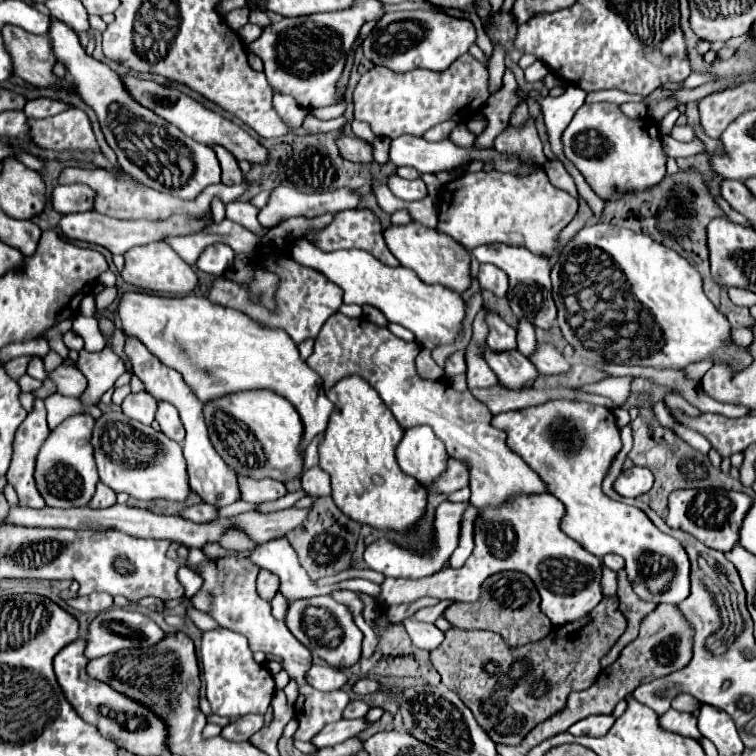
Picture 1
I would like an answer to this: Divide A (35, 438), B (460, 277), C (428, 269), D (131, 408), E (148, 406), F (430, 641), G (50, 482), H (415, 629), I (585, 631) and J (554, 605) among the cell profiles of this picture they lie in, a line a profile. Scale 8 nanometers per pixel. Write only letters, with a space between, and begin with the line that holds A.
A
B C
D E
F H
G
I
J

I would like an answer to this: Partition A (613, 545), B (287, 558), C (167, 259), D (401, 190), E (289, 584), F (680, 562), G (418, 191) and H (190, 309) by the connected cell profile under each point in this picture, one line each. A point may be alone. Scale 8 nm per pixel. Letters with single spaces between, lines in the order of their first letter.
A F
B E
C
D G
H

